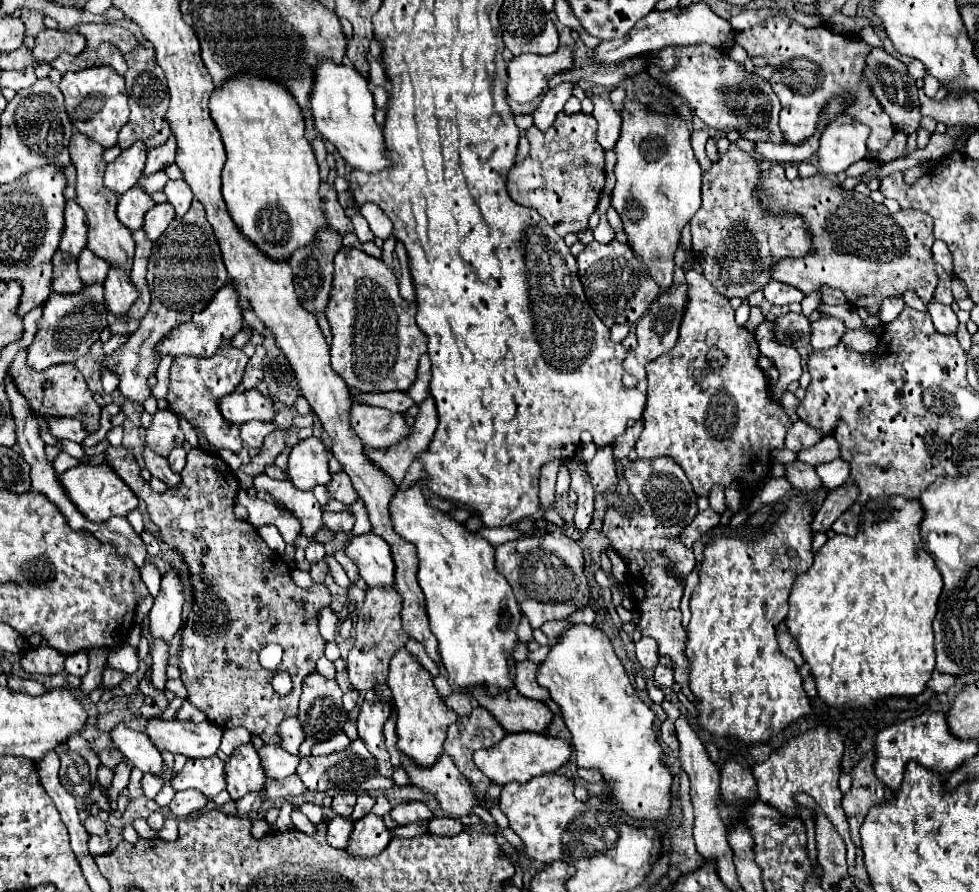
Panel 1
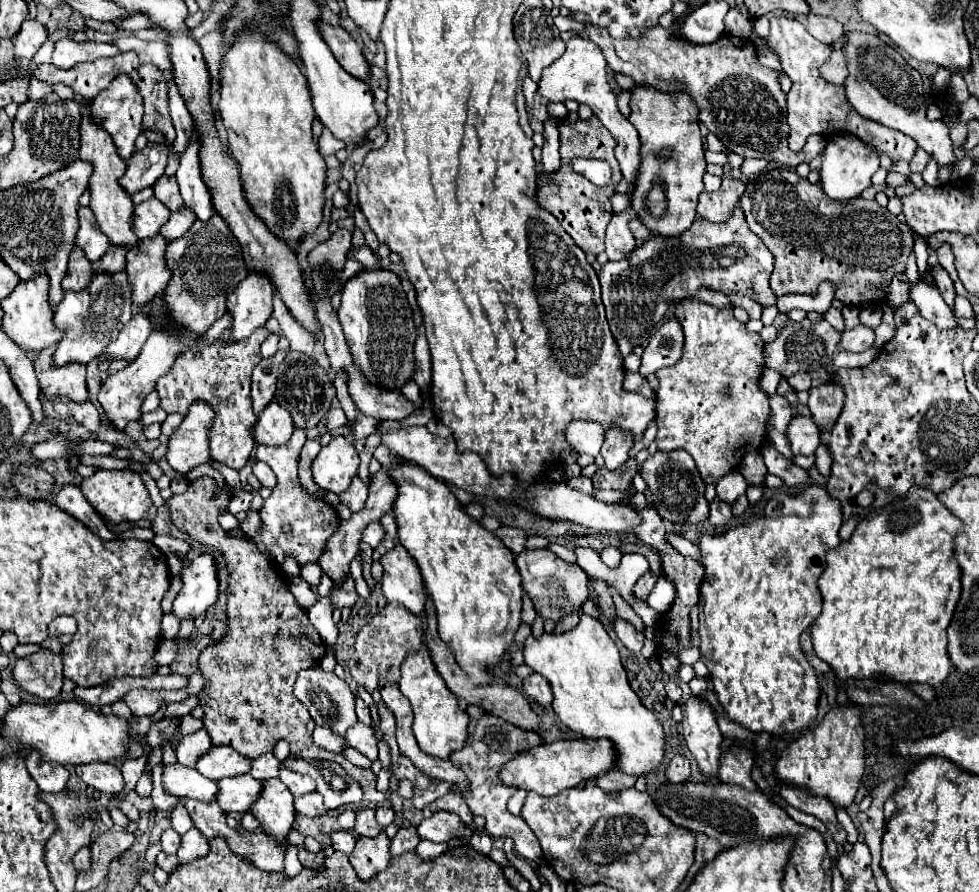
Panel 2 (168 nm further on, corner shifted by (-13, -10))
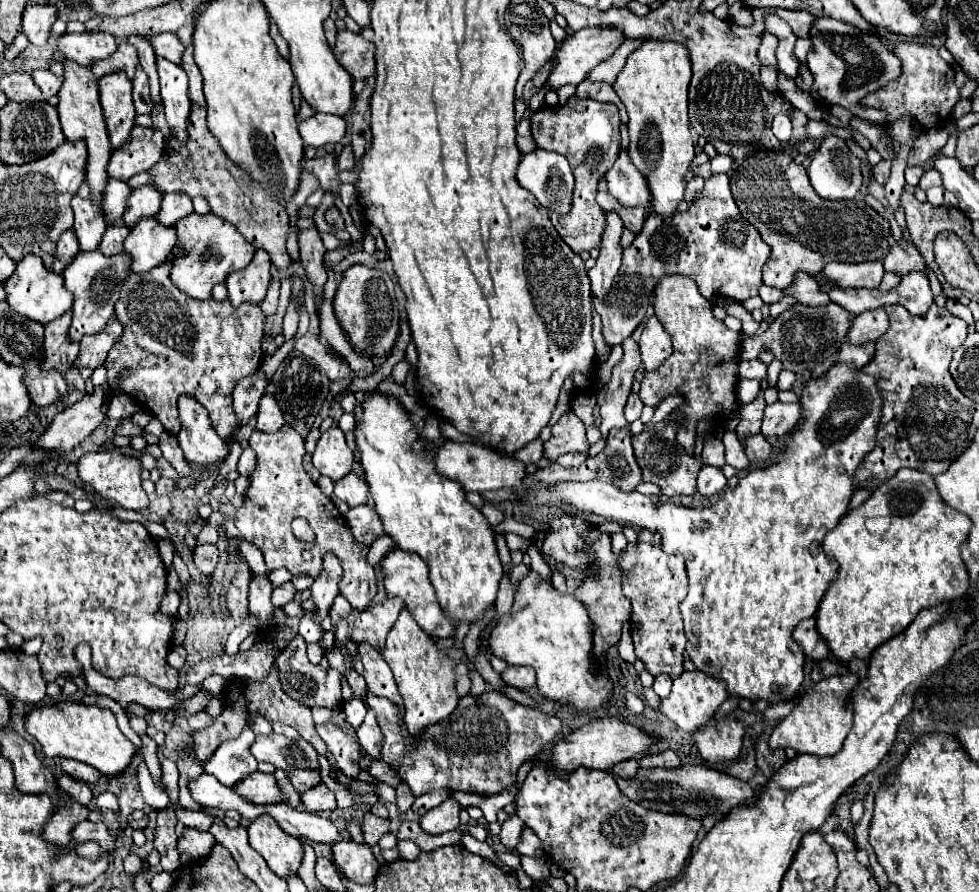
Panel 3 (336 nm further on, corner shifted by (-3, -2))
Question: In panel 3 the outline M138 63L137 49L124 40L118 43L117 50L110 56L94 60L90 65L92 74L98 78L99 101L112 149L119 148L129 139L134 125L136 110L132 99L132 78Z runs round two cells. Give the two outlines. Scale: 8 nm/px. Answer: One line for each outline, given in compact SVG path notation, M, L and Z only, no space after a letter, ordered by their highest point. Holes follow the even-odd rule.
M124 40L118 43L117 50L110 56L91 62L90 69L95 78L98 79L118 71L122 71L124 74L127 74L129 79L132 79L138 63L137 49Z
M122 71L98 79L99 101L112 149L129 139L136 118L132 79Z

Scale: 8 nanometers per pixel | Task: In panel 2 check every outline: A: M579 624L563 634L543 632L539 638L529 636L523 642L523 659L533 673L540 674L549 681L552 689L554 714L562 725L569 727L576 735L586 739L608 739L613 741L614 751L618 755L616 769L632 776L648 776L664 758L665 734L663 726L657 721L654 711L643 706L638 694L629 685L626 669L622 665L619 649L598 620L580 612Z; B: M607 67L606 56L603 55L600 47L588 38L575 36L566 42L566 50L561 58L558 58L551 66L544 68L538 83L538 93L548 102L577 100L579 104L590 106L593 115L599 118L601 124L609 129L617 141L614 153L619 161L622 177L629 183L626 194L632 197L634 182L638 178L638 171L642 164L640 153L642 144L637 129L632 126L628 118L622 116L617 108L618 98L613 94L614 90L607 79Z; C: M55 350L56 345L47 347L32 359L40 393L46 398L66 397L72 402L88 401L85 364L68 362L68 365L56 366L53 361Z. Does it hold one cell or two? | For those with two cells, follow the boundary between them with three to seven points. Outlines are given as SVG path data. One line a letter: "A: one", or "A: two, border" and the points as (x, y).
A: one
B: one
C: one

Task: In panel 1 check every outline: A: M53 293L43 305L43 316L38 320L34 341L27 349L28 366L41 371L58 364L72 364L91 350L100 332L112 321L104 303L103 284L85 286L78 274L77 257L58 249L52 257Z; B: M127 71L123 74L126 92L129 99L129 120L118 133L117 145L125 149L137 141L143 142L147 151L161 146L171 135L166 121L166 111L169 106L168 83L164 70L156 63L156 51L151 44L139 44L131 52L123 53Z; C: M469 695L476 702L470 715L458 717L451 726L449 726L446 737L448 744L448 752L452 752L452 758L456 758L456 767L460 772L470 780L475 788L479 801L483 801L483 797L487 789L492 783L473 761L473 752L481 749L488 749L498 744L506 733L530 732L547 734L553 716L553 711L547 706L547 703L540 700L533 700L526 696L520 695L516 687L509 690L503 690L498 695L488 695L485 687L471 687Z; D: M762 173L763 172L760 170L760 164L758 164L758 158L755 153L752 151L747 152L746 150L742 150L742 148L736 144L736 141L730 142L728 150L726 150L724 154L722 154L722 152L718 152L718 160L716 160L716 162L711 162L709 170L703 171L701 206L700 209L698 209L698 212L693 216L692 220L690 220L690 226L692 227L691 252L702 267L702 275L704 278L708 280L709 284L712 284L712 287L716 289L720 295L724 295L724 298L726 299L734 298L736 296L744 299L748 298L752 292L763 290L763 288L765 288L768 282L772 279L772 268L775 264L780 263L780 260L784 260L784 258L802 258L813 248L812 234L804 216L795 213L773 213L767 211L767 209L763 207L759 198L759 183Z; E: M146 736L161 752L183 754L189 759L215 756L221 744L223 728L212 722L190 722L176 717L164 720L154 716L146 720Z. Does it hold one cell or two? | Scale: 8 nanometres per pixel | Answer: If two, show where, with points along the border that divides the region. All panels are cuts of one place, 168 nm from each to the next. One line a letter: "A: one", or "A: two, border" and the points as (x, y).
A: two, border (84, 285), (75, 293), (53, 293)
B: one
C: two, border (475, 703), (485, 707), (507, 732)
D: one
E: one

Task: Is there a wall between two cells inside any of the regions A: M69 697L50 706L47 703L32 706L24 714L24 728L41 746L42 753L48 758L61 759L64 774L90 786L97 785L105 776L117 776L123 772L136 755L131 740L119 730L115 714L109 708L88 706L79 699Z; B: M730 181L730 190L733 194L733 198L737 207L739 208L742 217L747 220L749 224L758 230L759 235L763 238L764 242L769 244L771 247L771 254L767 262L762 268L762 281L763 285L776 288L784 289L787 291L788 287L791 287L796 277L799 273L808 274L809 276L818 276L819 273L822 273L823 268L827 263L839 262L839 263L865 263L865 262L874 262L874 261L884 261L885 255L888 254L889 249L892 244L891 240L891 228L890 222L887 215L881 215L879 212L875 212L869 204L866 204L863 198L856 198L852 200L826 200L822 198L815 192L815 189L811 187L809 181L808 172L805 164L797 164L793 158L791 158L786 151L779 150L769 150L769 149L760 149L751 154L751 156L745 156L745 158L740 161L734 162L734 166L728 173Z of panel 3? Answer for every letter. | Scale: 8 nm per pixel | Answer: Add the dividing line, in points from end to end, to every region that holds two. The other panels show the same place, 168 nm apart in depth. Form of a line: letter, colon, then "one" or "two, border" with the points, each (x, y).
A: two, border (61, 759), (72, 758), (82, 761), (92, 765), (102, 774)
B: one

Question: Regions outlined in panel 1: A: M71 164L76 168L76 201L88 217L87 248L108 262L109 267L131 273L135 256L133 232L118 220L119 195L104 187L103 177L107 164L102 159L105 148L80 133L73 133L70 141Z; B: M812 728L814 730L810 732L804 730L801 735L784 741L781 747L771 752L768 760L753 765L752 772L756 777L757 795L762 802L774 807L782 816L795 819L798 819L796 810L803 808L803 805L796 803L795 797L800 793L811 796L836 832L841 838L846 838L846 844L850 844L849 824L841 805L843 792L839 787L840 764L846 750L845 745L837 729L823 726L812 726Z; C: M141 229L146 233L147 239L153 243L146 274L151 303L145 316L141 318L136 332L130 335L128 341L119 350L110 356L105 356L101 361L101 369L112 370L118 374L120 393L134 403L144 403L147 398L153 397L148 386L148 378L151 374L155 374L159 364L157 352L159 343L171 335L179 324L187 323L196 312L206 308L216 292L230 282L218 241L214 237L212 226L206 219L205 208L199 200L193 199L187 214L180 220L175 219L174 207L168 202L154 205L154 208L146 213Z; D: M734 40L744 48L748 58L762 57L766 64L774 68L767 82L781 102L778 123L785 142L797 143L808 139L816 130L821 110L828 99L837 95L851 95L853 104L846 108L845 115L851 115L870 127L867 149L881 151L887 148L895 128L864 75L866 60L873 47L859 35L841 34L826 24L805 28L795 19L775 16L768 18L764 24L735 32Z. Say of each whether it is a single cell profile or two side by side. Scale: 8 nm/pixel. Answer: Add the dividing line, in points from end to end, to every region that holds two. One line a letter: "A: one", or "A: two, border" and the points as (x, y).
A: one
B: one
C: two, border (174, 218), (164, 231), (153, 243)
D: one

